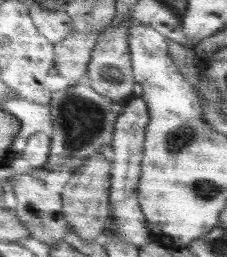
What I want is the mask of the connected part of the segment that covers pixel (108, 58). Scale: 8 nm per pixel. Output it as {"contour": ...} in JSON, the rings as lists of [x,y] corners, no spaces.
{"contour":[[[123,20],[117,28],[107,30],[96,39],[85,80],[90,88],[111,101],[126,101],[134,96],[135,86],[129,56],[129,20]]]}

